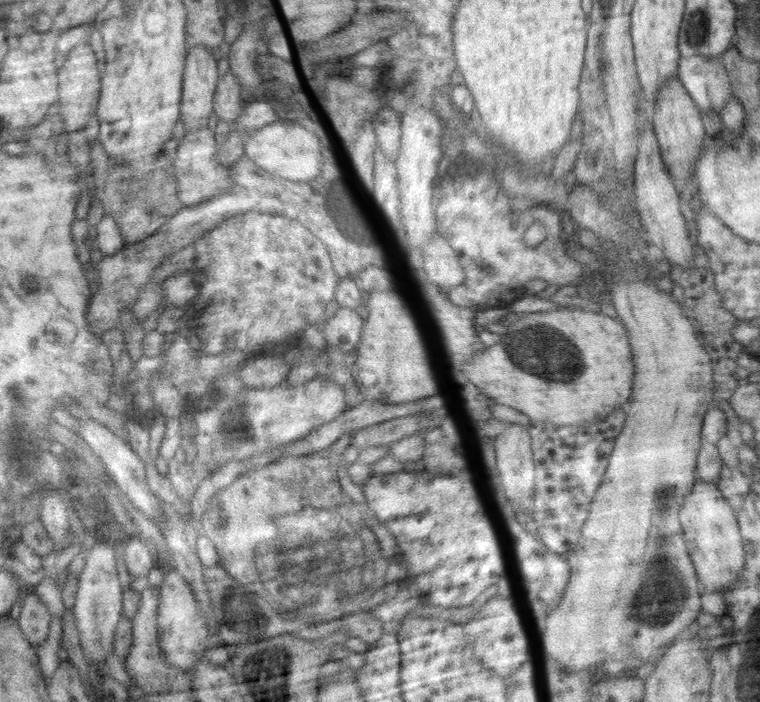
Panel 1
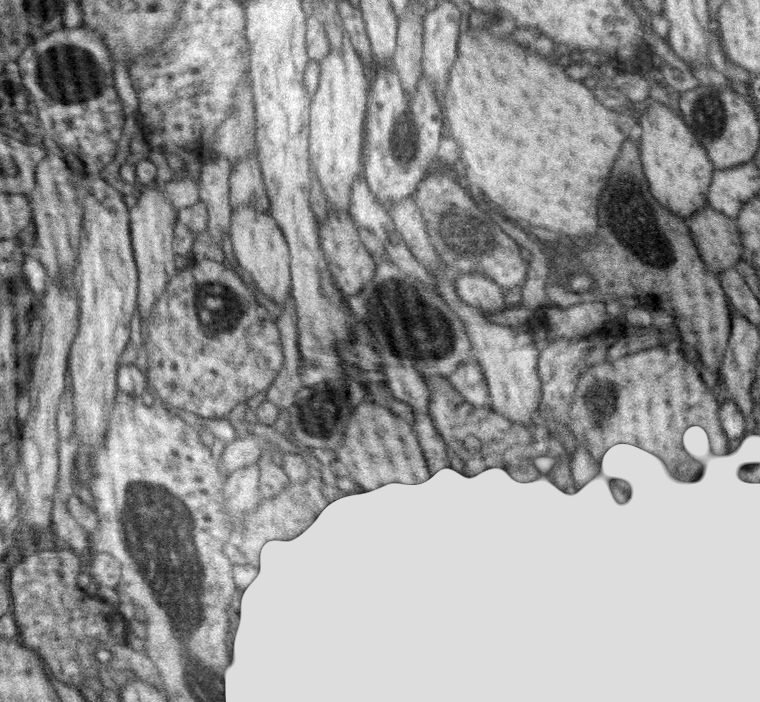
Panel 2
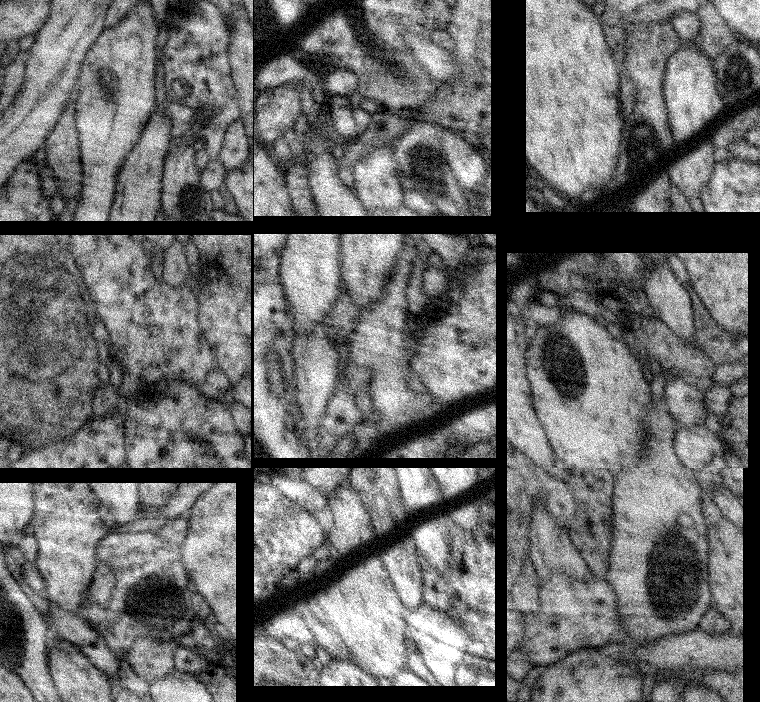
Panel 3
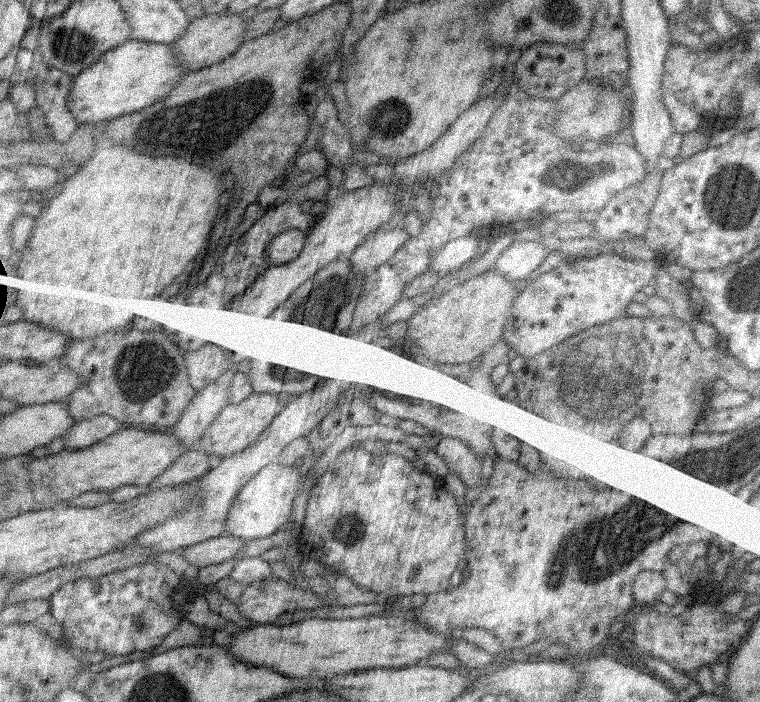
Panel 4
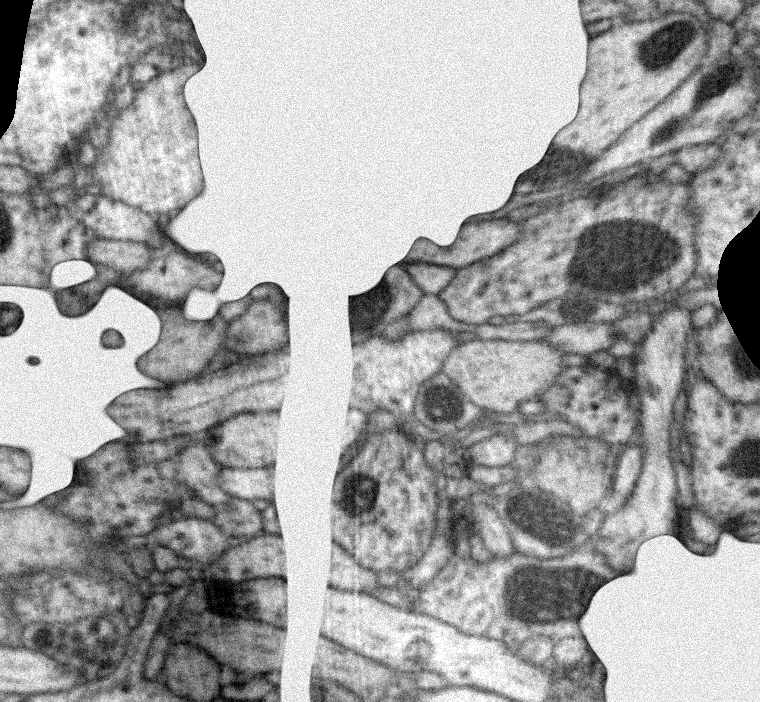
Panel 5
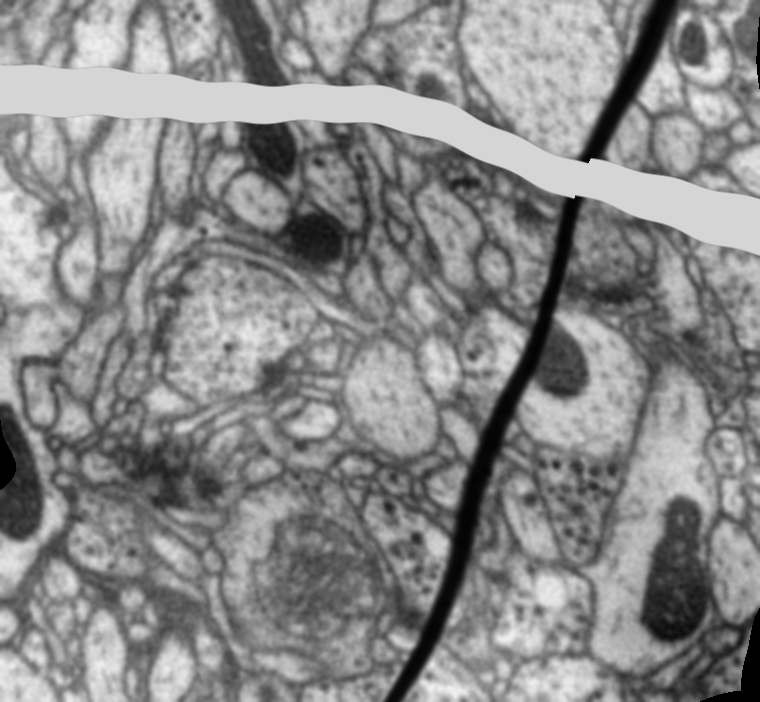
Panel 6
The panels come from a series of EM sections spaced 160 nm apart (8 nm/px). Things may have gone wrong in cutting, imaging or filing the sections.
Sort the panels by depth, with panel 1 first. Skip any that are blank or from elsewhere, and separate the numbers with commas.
1, 6, 3, 4, 2, 5

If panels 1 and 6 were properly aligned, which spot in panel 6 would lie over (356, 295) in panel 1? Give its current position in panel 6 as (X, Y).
(324, 319)

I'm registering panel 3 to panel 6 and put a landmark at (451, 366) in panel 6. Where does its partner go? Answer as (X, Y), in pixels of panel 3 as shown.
(416, 544)

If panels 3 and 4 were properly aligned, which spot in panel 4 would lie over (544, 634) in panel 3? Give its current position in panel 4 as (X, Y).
(620, 130)

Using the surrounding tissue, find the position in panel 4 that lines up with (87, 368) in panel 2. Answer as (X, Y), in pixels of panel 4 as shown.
(458, 651)

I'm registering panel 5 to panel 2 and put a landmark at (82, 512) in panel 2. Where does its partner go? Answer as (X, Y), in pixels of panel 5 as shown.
(509, 666)

